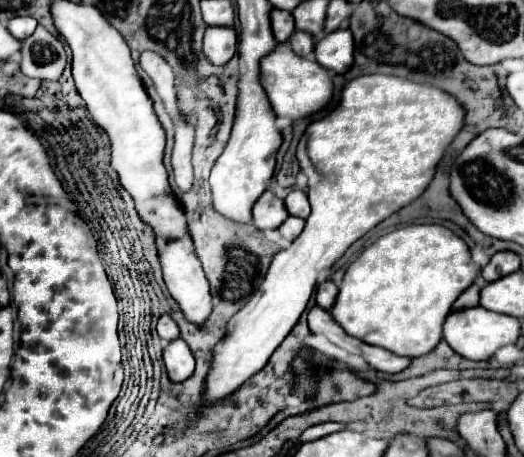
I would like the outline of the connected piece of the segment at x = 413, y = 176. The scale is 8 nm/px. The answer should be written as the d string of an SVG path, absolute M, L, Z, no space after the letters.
M365 74L349 80L341 90L339 104L323 118L311 122L303 134L305 144L297 148L297 160L305 176L309 178L309 202L311 216L299 238L279 254L275 254L259 292L239 310L229 322L223 340L215 346L211 372L207 372L205 390L201 394L201 406L217 406L229 394L241 388L245 380L257 374L271 358L275 348L285 340L291 328L297 324L299 316L307 308L309 296L319 280L319 270L331 268L343 252L367 234L381 220L407 206L411 200L419 198L435 174L435 166L449 148L455 132L463 124L463 108L457 100L441 92L439 88L417 84L407 78L385 76L385 74Z

